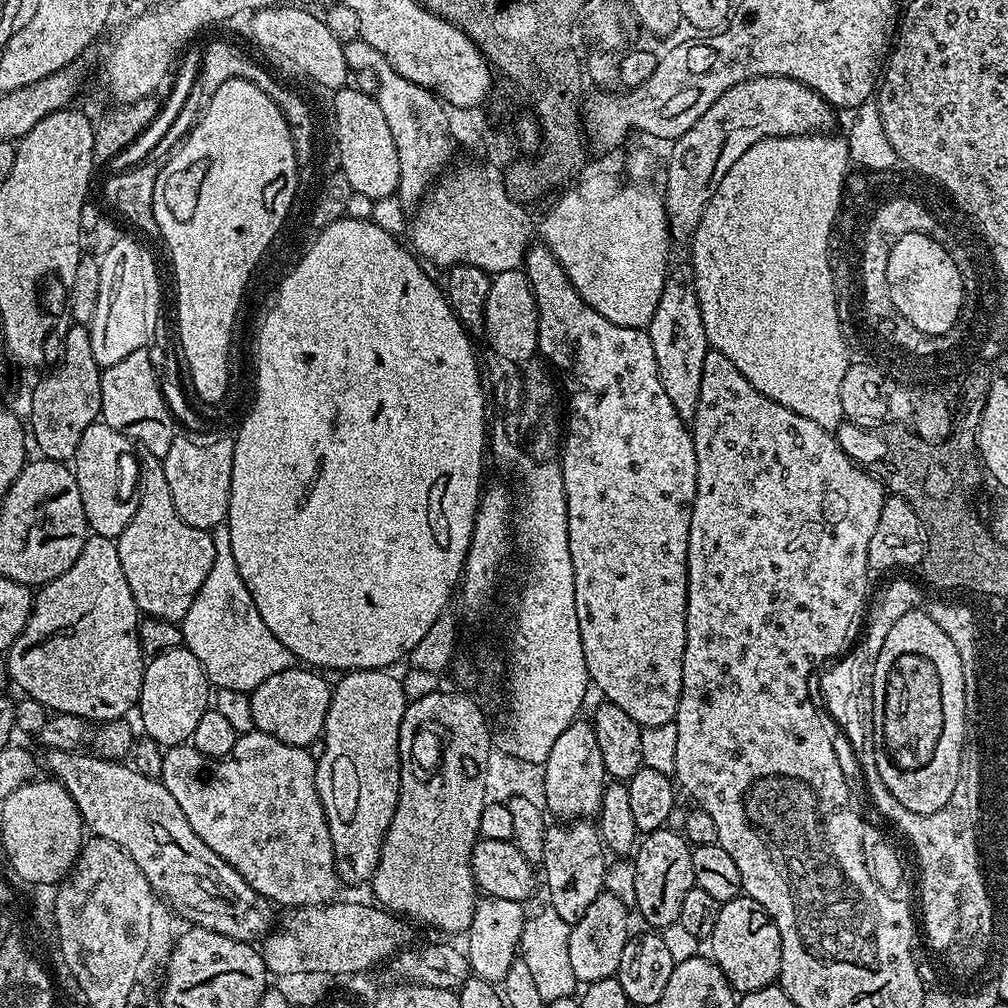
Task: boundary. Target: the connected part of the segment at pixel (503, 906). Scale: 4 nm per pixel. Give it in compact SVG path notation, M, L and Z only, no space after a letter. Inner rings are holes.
M482 896L477 899L474 918L468 927L464 945L469 969L473 975L495 984L503 983L510 966L518 958L521 934L528 917L524 908L525 905L521 901L514 899L493 896Z

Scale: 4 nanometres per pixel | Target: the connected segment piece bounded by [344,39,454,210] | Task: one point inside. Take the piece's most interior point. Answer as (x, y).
(421, 130)

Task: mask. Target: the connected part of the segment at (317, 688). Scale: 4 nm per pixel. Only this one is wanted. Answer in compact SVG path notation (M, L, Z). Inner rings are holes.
M293 666L282 670L282 674L266 678L266 682L262 682L262 686L250 694L255 731L265 732L270 734L270 738L278 738L278 742L299 748L308 748L315 740L317 743L324 735L324 723L330 710L333 690L333 685L327 684L320 676L323 675L311 667Z

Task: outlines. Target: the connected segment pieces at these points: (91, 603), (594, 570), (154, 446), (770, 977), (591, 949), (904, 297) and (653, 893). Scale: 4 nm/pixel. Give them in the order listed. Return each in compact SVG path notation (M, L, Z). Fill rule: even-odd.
M89 535L86 546L82 546L82 554L78 554L78 562L74 562L74 566L70 566L70 570L66 570L66 574L54 578L35 593L32 601L32 613L29 615L29 621L26 622L24 632L18 634L12 647L6 652L7 669L11 683L16 683L25 697L36 699L44 708L53 713L74 714L89 722L95 722L95 720L98 720L97 722L119 721L121 718L127 717L127 712L131 708L133 711L140 702L146 663L144 651L140 649L140 638L137 635L141 619L140 607L134 602L134 594L130 594L130 585L126 582L126 574L122 574L122 562L118 562L116 541L105 536Z
M536 242L524 253L523 271L528 273L528 281L534 294L534 302L538 310L538 352L545 361L550 362L551 367L558 373L562 381L563 391L566 393L566 431L562 451L558 457L558 463L562 470L562 482L566 490L566 510L568 511L568 538L570 540L570 562L574 562L574 606L578 610L578 634L582 638L582 654L586 658L586 670L588 679L601 692L603 699L609 704L619 706L626 710L630 718L640 725L641 729L662 726L663 723L670 723L676 719L678 702L682 694L682 662L684 661L684 651L686 650L686 614L688 613L688 535L690 534L690 518L692 517L692 503L696 497L696 479L698 478L698 462L696 461L696 451L689 425L674 410L674 402L670 402L670 397L666 394L666 389L662 386L662 378L658 378L658 362L654 358L654 346L650 342L647 331L643 328L627 328L626 326L615 325L608 321L597 310L591 308L578 294L578 290L572 284L572 279L560 264L559 258L552 253L552 250L543 242Z
M148 348L134 350L134 354L122 358L122 362L114 362L114 366L101 371L100 420L106 426L118 430L118 434L131 440L133 445L163 458L170 450L170 442L174 442L178 435L178 421L168 409L160 389L158 364L150 353Z
M741 894L721 904L718 922L710 937L711 944L710 959L720 967L733 993L743 994L771 988L779 981L782 942L778 926L774 926L766 909L748 896Z
M603 891L594 902L590 902L586 914L571 925L571 932L566 946L570 950L570 963L574 978L581 985L587 986L602 978L616 975L618 962L622 962L622 950L626 946L630 908L623 904L614 893Z
M917 232L902 234L902 238L894 242L894 250L890 250L886 282L887 299L920 332L935 338L952 323L956 308L959 308L960 283L951 260L940 251L934 238Z
M665 826L647 833L634 852L634 908L636 912L640 911L641 918L648 923L645 925L652 930L663 930L679 921L682 902L688 891L694 887L693 845L679 831L671 832L670 829L671 827Z

